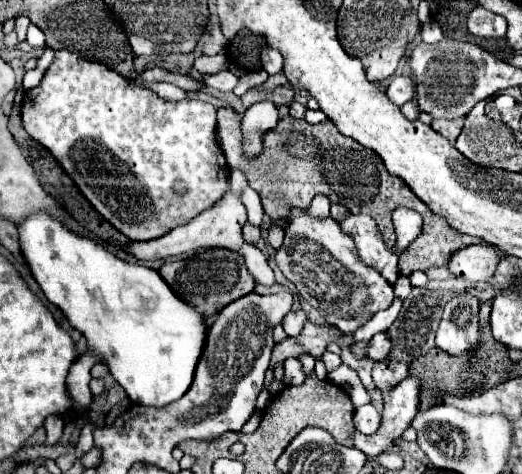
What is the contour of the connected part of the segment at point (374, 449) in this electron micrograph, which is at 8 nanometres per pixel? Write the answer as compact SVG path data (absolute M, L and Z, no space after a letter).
M409 376L401 380L401 384L385 392L383 398L383 422L379 430L371 436L363 436L356 430L353 436L355 448L365 452L367 456L377 456L391 448L403 434L403 430L411 426L411 420L419 410L419 380Z

